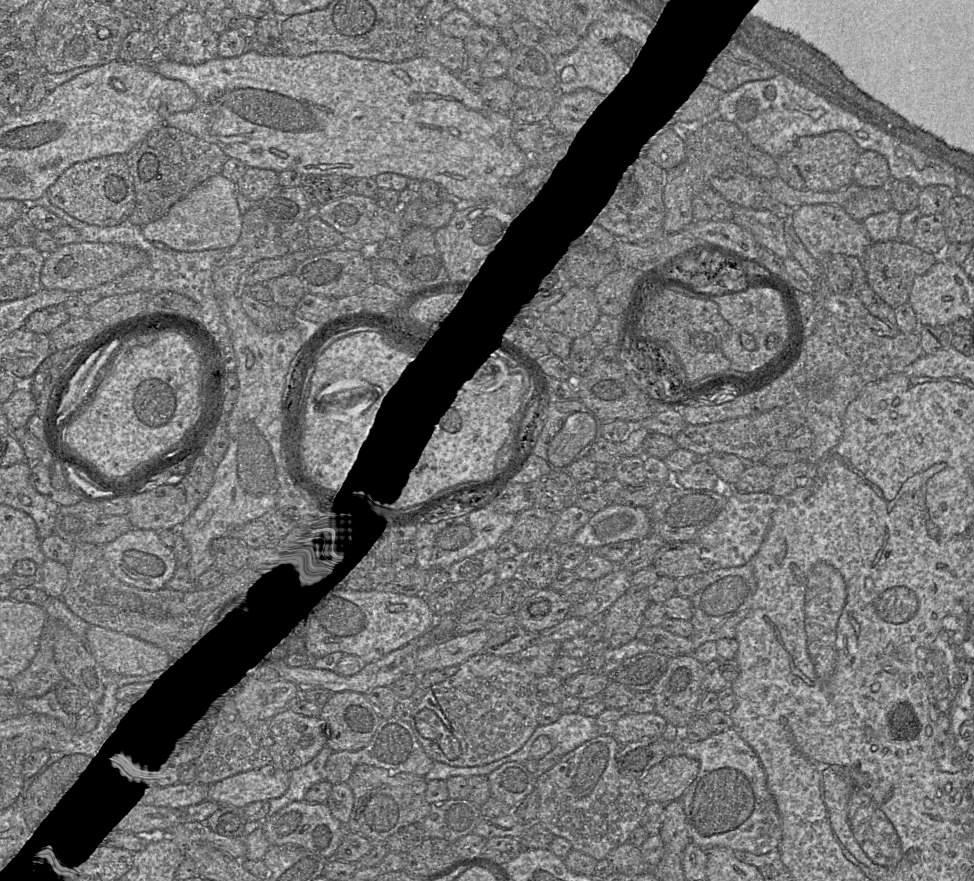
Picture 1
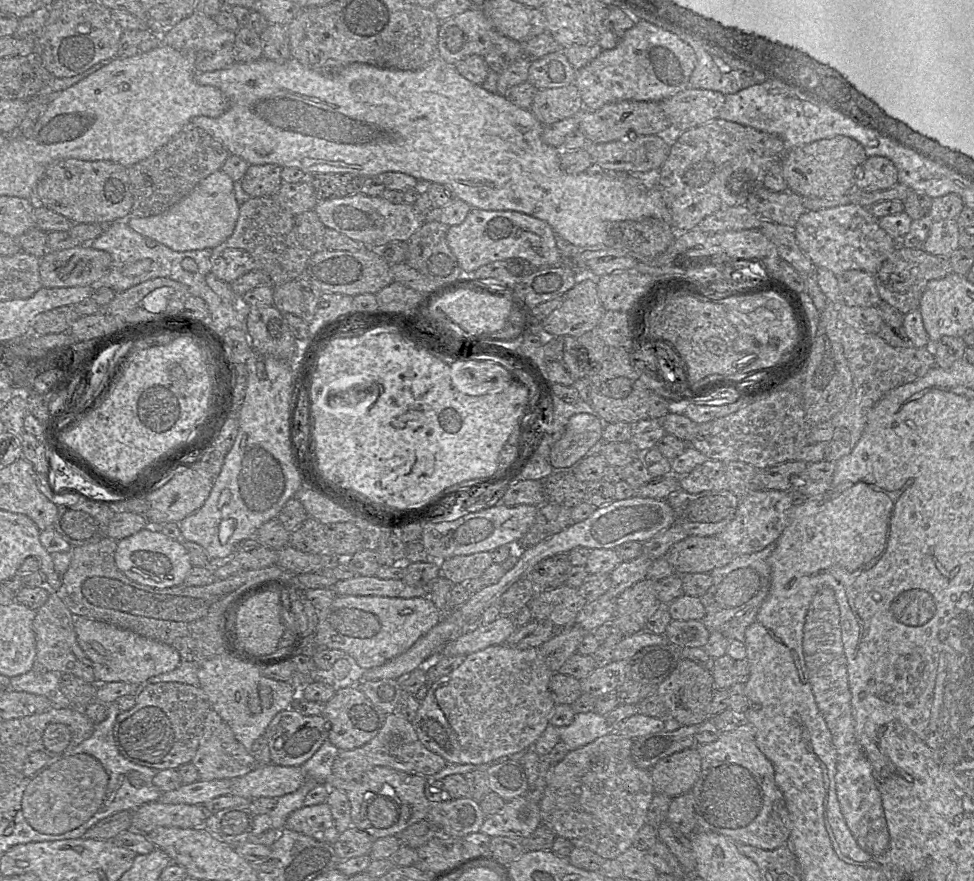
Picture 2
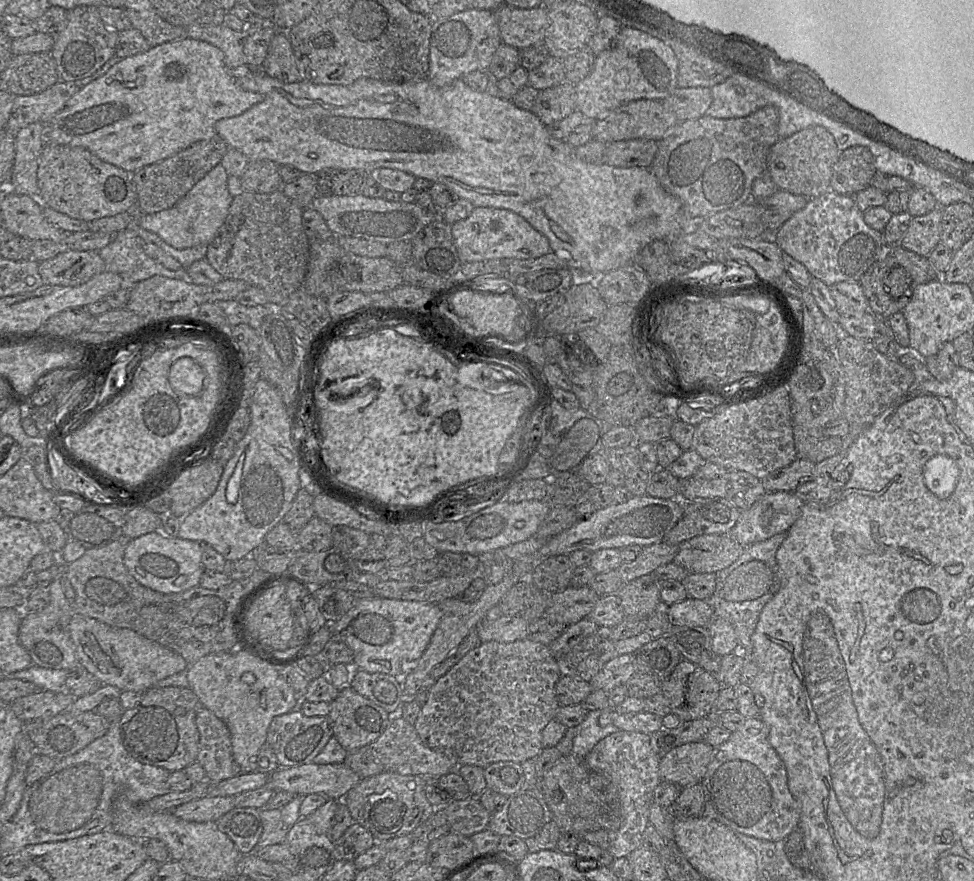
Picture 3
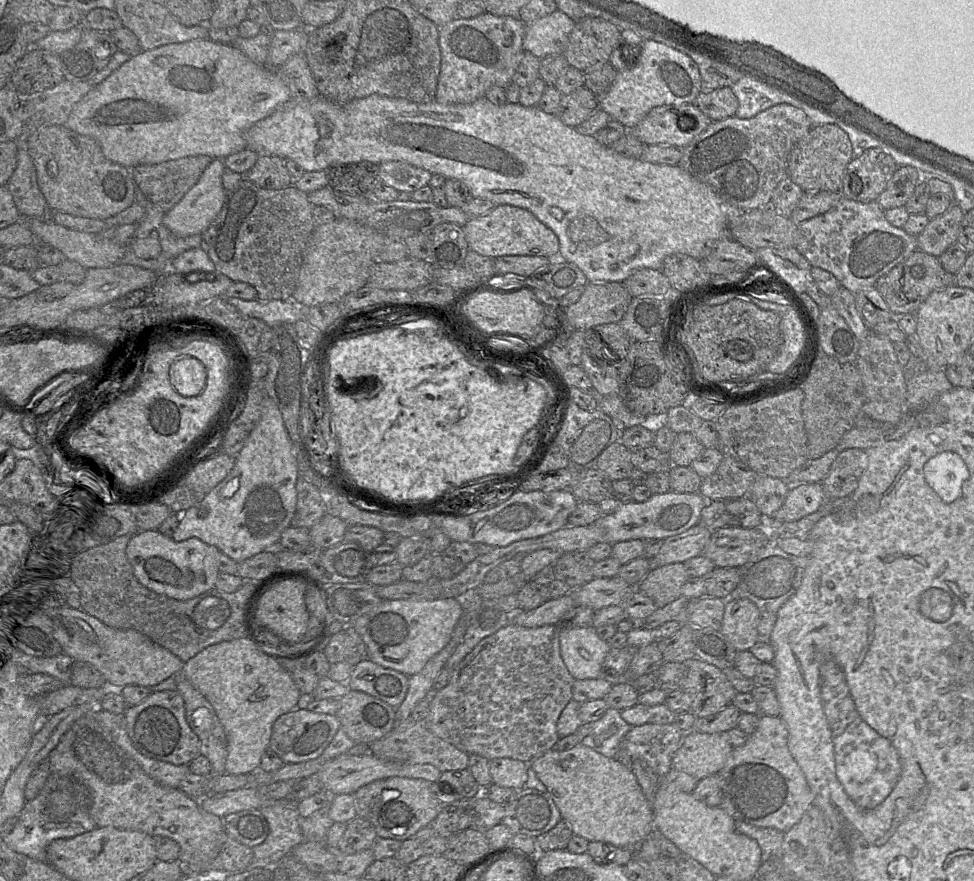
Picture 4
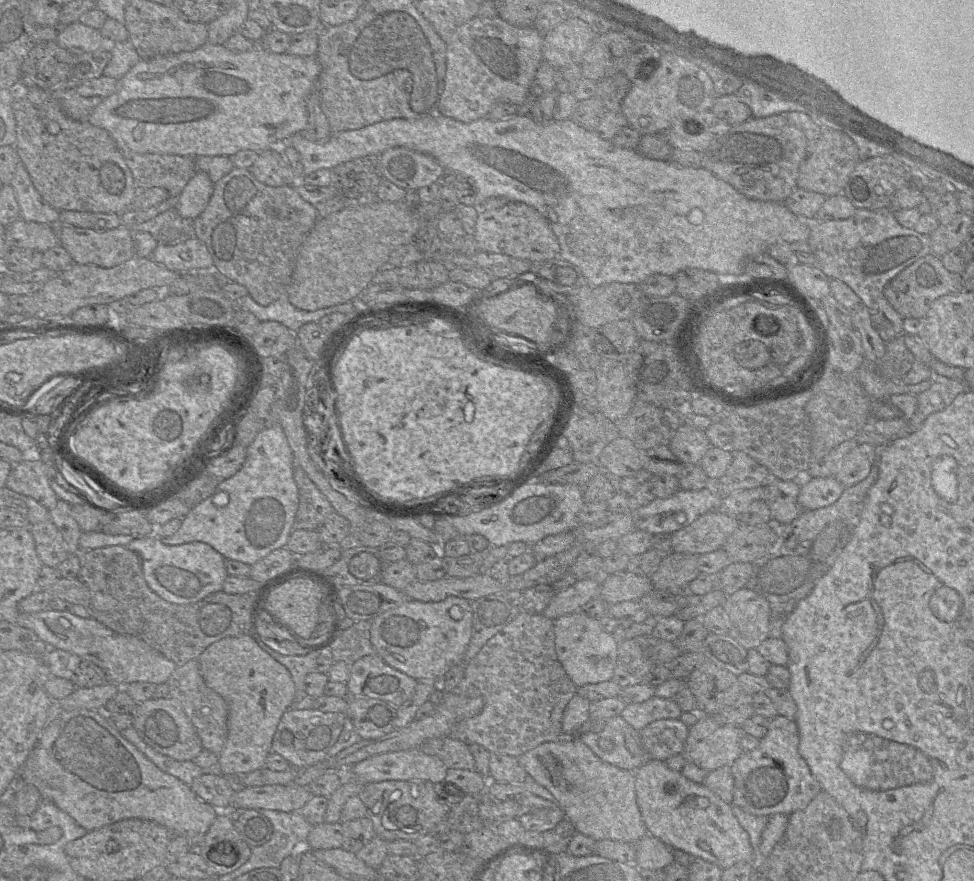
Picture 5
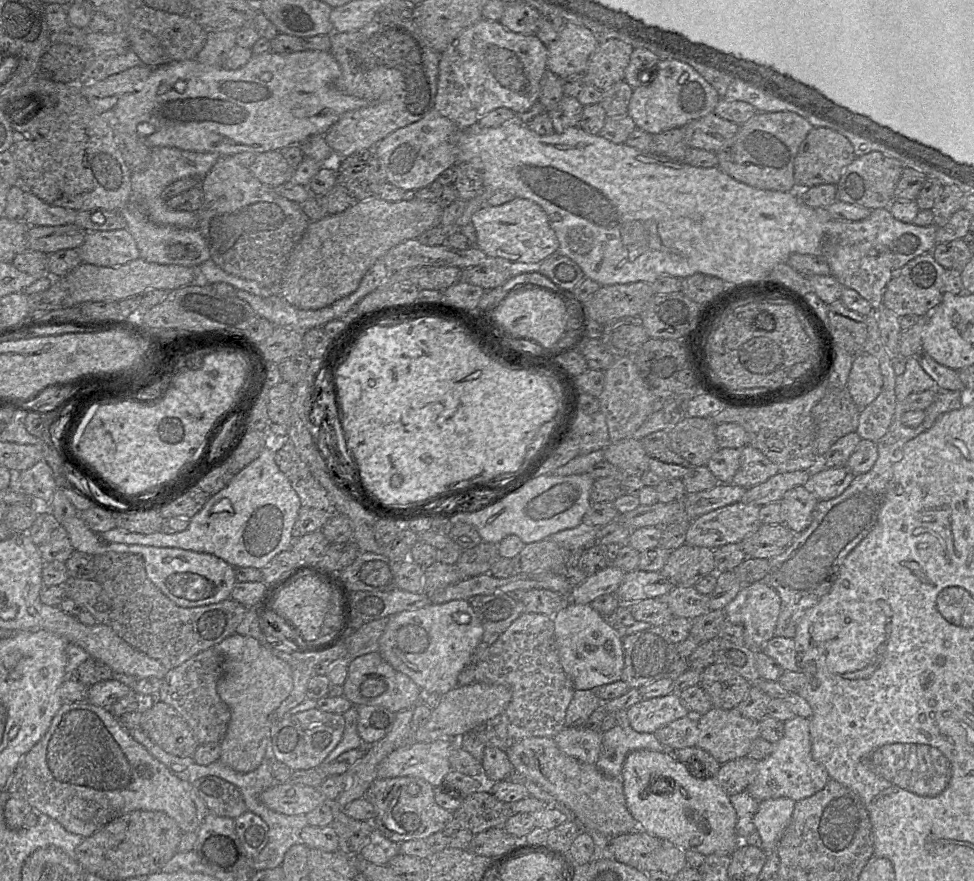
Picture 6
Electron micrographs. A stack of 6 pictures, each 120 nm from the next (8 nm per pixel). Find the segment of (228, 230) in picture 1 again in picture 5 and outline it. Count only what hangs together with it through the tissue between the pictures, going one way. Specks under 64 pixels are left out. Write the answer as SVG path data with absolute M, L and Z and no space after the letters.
M197 170L178 196L175 210L181 217L194 220L208 205L213 189L208 174Z

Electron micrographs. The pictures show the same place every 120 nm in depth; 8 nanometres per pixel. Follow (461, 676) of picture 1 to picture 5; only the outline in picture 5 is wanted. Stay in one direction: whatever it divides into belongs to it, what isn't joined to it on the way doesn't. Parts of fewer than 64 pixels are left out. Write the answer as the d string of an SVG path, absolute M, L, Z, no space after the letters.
M521 610L465 664L464 677L451 692L482 696L484 707L479 714L453 725L450 737L468 745L480 744L490 753L519 758L544 742L563 737L564 709L577 687L558 660L554 620L542 613Z

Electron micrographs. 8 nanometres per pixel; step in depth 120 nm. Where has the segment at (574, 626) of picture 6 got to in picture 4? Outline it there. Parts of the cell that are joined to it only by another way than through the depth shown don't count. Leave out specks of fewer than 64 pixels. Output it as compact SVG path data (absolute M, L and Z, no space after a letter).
M593 626L560 627L559 644L563 662L575 680L600 677L604 659L611 648L607 641L597 635Z

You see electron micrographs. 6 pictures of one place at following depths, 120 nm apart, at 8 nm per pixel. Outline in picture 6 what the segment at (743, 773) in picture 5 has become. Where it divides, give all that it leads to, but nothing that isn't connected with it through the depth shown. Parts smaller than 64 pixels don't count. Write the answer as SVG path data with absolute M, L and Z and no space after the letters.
M800 716L784 722L784 735L778 742L772 743L773 752L757 762L755 777L746 791L759 803L781 797L797 802L822 790L830 780L826 768L812 756L809 724L808 718Z

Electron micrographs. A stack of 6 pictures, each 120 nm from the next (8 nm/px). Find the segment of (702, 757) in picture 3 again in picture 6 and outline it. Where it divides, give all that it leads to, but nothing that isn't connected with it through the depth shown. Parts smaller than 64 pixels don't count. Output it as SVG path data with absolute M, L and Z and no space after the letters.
M712 707L698 721L696 746L708 752L721 765L748 755L752 742L759 737L758 721L740 714L736 708L724 710Z

